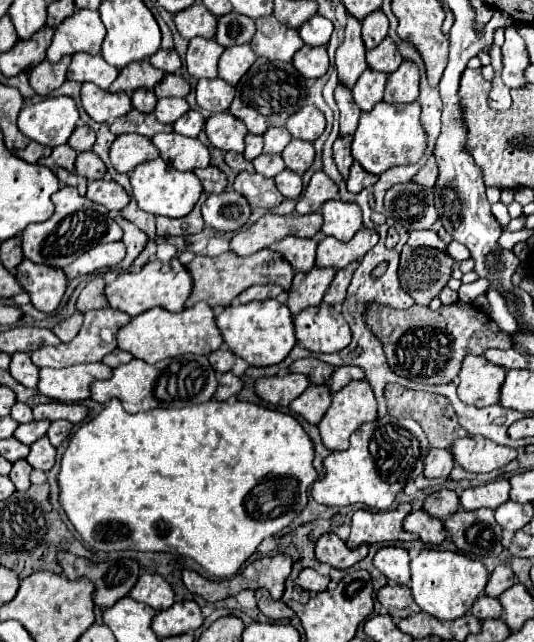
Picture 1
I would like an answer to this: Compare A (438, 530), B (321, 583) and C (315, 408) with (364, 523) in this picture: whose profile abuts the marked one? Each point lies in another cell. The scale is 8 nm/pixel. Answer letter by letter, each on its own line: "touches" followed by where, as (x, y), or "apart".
A: touches (405, 529)
B: apart
C: apart

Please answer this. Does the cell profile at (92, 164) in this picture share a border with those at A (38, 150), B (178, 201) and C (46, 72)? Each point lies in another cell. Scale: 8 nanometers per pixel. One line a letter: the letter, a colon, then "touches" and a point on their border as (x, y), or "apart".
A: apart
B: apart
C: apart

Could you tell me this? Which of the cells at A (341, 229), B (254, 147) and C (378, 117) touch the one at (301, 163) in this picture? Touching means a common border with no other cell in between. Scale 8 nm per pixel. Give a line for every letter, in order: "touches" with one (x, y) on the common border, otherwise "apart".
A: apart
B: apart
C: apart

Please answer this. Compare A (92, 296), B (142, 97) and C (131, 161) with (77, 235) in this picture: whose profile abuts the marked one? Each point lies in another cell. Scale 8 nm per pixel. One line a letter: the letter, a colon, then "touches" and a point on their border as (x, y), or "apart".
A: apart
B: apart
C: apart

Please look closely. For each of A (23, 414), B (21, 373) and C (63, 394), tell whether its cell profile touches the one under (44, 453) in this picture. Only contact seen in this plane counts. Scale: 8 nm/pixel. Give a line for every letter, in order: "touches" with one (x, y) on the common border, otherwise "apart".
A: apart
B: apart
C: apart

